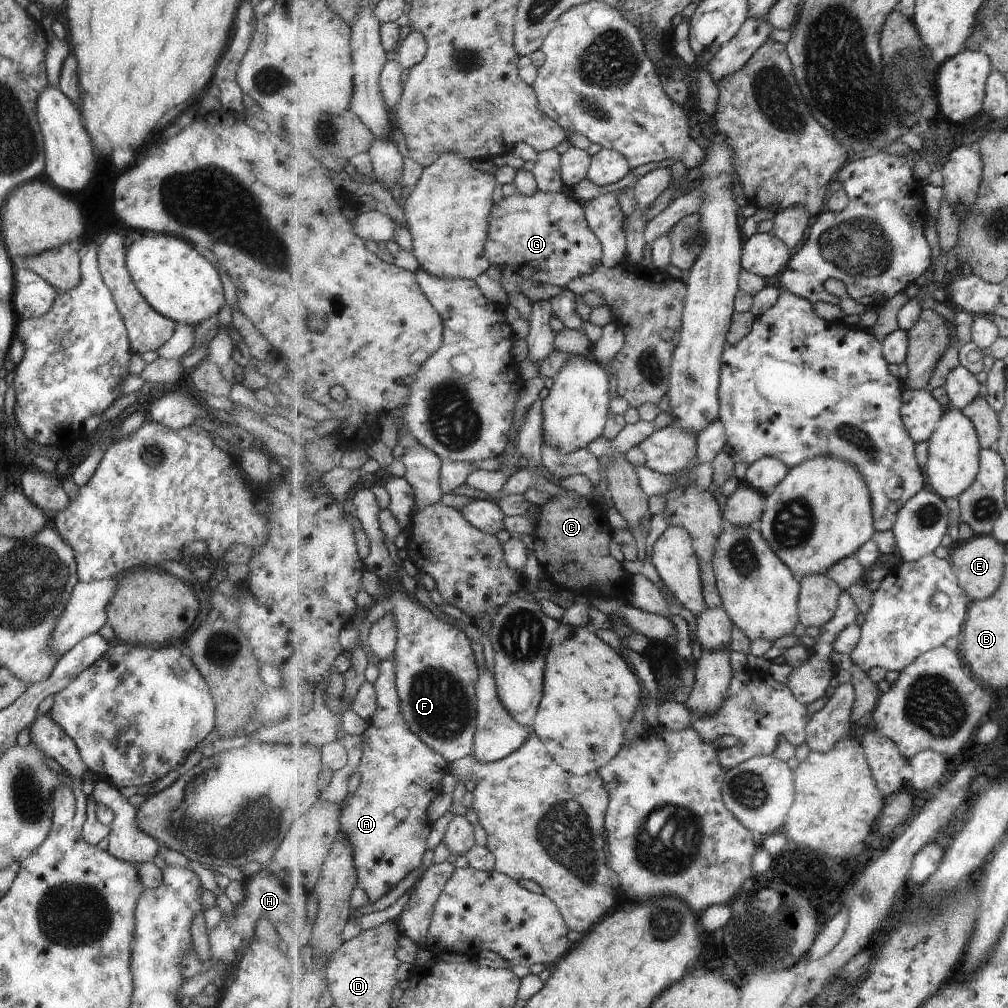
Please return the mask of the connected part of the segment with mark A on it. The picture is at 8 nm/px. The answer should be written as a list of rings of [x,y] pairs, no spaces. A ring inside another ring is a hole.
[[[394,658],[381,662],[377,667],[379,676],[373,684],[377,697],[376,711],[369,720],[368,729],[361,734],[364,747],[359,770],[362,775],[360,784],[340,810],[340,838],[344,835],[346,838],[343,839],[347,839],[353,847],[359,888],[365,892],[370,904],[383,898],[407,874],[415,872],[423,864],[423,856],[427,852],[427,836],[431,834],[432,829],[429,808],[439,795],[443,795],[441,780],[451,769],[450,762],[443,758],[442,754],[427,746],[427,743],[424,743],[405,722],[400,709]],[[401,806],[405,806],[409,812],[403,818],[397,818],[395,810]]]

